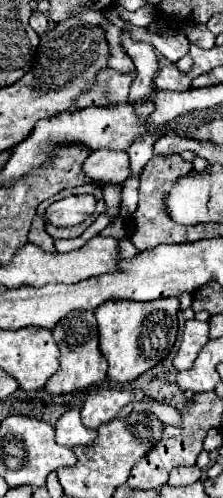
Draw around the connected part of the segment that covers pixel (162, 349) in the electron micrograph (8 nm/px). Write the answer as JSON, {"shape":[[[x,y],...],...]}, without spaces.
{"shape":[[[177,298],[153,302],[107,302],[95,310],[99,328],[99,348],[107,360],[107,378],[117,384],[129,384],[143,372],[167,358],[177,338]]]}

